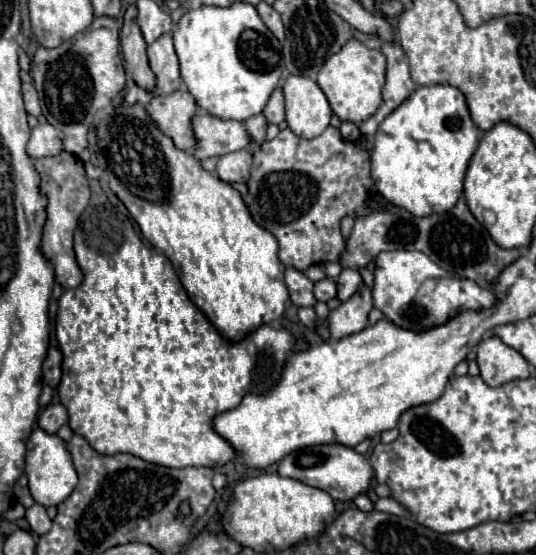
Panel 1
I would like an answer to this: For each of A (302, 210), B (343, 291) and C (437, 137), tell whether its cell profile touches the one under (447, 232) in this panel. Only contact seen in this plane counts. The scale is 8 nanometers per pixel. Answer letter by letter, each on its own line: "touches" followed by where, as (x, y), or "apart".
A: touches (342, 251)
B: touches (351, 267)
C: touches (429, 214)

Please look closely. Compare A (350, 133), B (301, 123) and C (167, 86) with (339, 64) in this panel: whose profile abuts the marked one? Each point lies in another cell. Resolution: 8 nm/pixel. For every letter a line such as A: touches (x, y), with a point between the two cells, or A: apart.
A: touches (351, 122)
B: touches (325, 96)
C: apart

